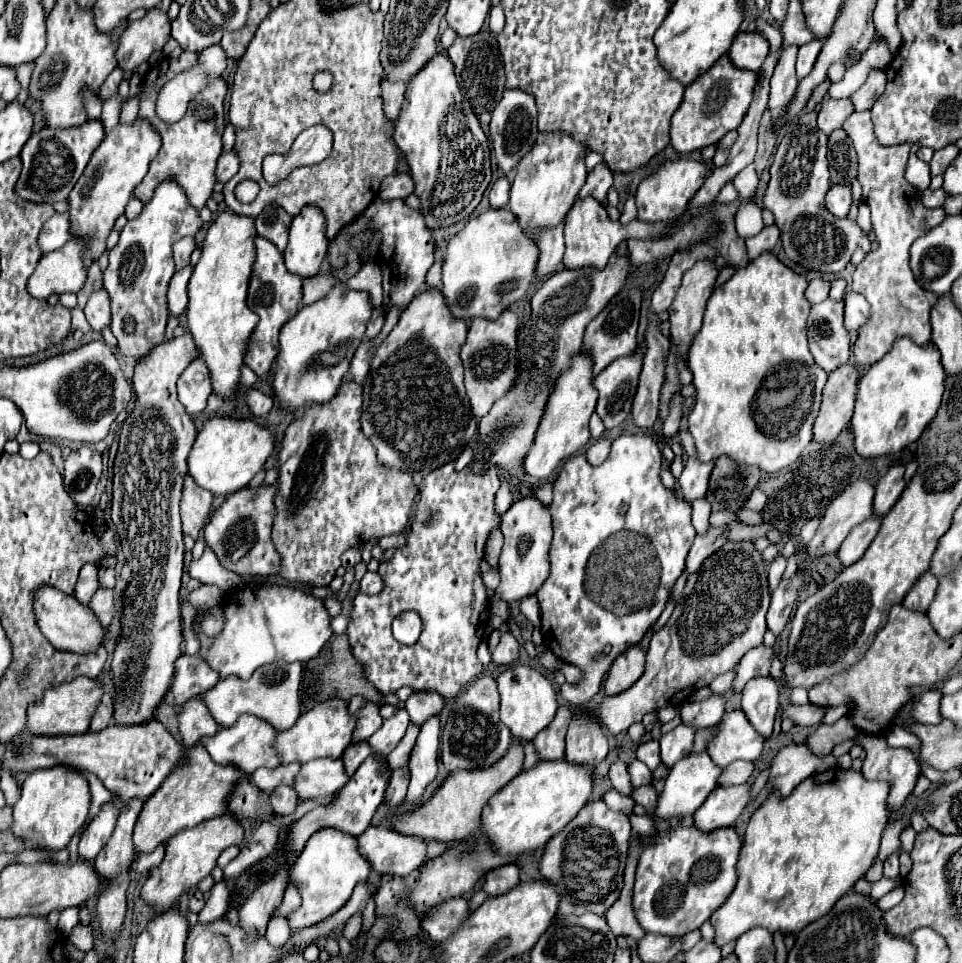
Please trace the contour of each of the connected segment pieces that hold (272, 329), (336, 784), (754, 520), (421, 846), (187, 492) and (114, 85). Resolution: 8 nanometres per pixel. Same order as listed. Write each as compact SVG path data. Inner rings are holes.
M258 236L254 240L254 248L256 248L256 260L252 264L252 274L250 274L250 282L248 282L248 308L254 310L260 316L260 322L258 322L256 330L252 332L248 352L246 352L246 364L258 376L262 376L262 374L266 374L270 370L270 366L276 360L276 354L280 350L278 348L280 328L292 316L296 316L296 312L300 310L302 278L296 276L296 274L290 274L286 270L280 250L274 248L274 244L270 244L270 240Z
M320 758L302 764L294 780L294 790L298 798L316 800L318 796L328 796L330 792L338 792L346 784L346 780L348 776L342 760Z
M745 508L738 510L736 516L748 525L759 525L764 522L760 512L757 513Z
M368 826L358 838L360 854L378 874L406 876L420 868L426 856L426 842L416 836L404 836L386 826Z
M188 476L184 482L184 494L182 494L182 524L184 524L184 534L198 538L202 528L206 526L210 512L212 512L212 492L206 492L204 488L198 488L194 480Z
M114 68L112 74L106 78L106 82L100 88L100 94L98 94L100 100L108 100L108 98L116 96L118 94L118 86L120 86L122 80L124 80L124 72L120 68Z

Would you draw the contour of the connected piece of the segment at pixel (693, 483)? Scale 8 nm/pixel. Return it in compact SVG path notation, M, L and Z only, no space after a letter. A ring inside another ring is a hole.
M680 432L681 444L684 452L688 456L687 463L678 478L684 500L692 502L696 498L704 498L706 488L708 488L708 478L710 478L710 468L712 462L703 463L696 458L694 440L690 432Z

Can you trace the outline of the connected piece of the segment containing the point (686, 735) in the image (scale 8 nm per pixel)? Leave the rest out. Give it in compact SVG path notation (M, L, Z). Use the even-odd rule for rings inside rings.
M680 724L678 728L674 728L672 732L664 734L660 738L660 748L662 748L662 764L672 768L678 760L686 758L692 752L692 744L694 744L694 728L690 728L688 724Z

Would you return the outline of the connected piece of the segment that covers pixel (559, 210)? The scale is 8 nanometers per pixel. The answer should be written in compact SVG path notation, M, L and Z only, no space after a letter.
M542 132L534 144L534 150L530 150L518 164L516 176L510 188L510 210L518 218L522 230L530 234L532 238L538 238L540 232L546 228L558 226L568 210L572 208L582 184L586 182L586 146L576 144L566 134Z

